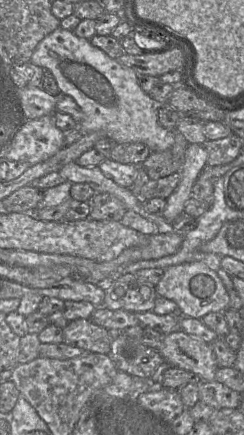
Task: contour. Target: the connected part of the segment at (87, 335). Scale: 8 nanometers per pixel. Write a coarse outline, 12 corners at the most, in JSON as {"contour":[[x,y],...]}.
{"contour":[[90,319],[64,328],[64,343],[110,355],[114,333]]}

